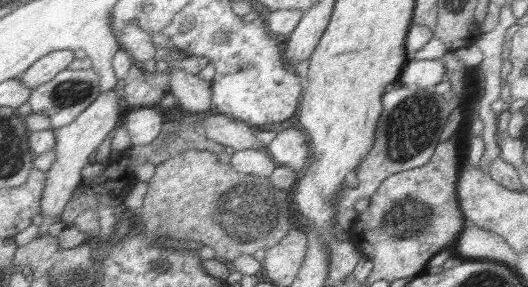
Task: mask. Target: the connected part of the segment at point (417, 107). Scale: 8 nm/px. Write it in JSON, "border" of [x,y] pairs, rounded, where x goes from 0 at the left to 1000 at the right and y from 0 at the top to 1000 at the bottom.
{"border":[[[756,296],[722,338],[722,366],[725,366],[725,394],[714,422],[706,519],[699,519],[699,533],[676,582],[672,617],[680,624],[680,645],[669,659],[653,652],[650,686],[638,707],[638,777],[650,791],[650,805],[661,805],[676,770],[680,749],[672,742],[672,707],[680,693],[703,686],[733,617],[744,617],[748,603],[771,589],[797,589],[801,575],[809,575],[809,561],[816,554],[816,540],[831,505],[839,436],[847,429],[854,387],[862,380],[854,366],[866,366],[866,352],[862,345],[839,352],[835,331],[828,331],[824,317],[778,310]]]}

